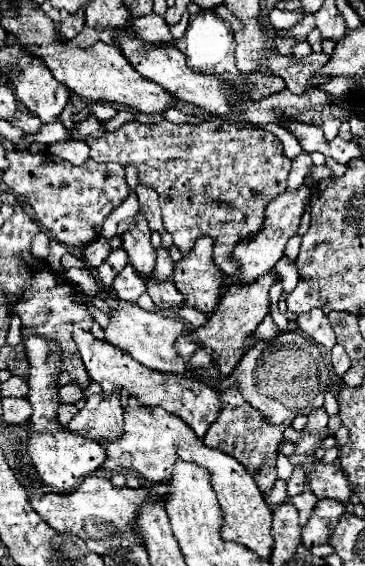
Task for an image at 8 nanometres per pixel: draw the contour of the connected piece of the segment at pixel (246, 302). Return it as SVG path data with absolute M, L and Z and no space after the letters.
M266 273L264 277L258 277L252 285L244 285L244 289L236 289L236 285L232 289L228 289L220 297L220 303L218 303L216 311L208 315L206 325L198 327L198 329L192 329L192 331L188 331L188 333L184 333L176 339L174 349L178 351L178 355L184 361L190 361L196 349L208 347L208 349L212 349L212 359L216 363L216 369L218 369L220 377L226 379L244 355L242 353L244 337L248 337L248 333L252 333L252 329L256 329L256 325L268 313L268 307L270 307L268 289L270 289L272 283L274 283L274 273Z

